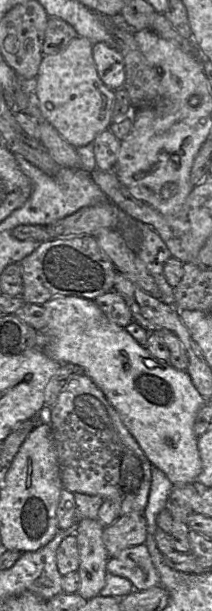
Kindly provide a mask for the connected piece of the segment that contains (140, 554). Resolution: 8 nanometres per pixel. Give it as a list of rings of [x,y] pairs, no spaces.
[[[135,545],[109,558],[107,572],[130,580],[138,591],[147,590],[161,583],[147,546]]]

